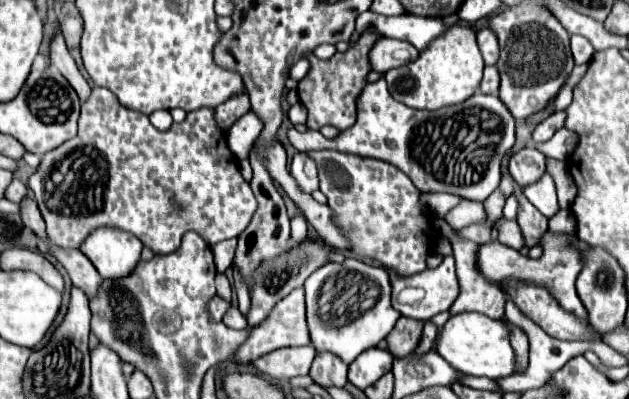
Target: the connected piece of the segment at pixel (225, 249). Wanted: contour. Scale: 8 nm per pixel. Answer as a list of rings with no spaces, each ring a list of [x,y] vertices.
[[[228,239],[228,241],[216,243],[216,245],[212,247],[214,259],[216,259],[216,269],[218,269],[220,273],[224,273],[224,271],[232,265],[234,249],[236,249],[236,239]]]

